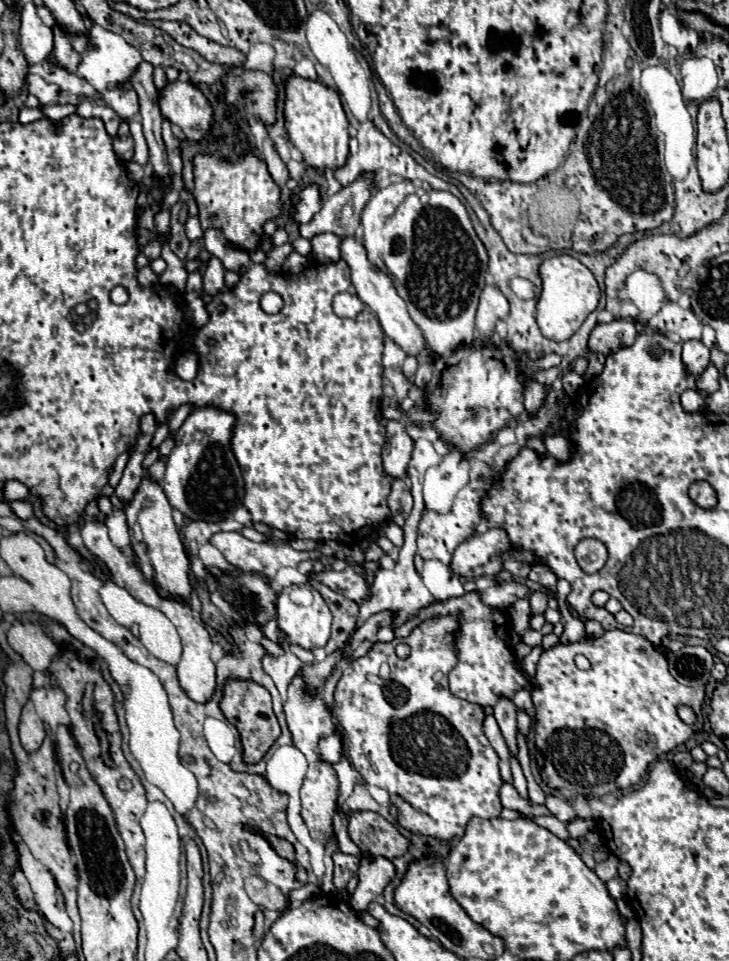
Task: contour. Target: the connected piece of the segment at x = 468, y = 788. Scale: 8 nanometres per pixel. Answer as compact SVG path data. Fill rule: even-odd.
M438 617L438 619L432 619L432 621L426 621L422 623L420 627L416 627L408 637L396 637L394 641L390 643L374 643L370 647L370 651L364 655L364 657L358 657L354 659L342 673L338 685L336 685L336 693L334 693L334 699L336 699L336 717L338 717L338 727L342 729L344 733L344 741L346 741L346 747L348 747L348 757L350 761L354 763L354 767L358 769L358 773L364 777L364 781L368 785L378 785L382 789L388 789L390 793L398 793L400 797L404 797L414 809L426 813L434 823L436 823L436 829L438 829L438 839L452 839L452 837L462 837L464 835L464 829L468 825L468 821L472 817L498 817L500 815L500 797L498 797L498 789L500 789L500 783L502 783L502 777L500 777L500 771L498 771L498 755L494 751L494 747L488 743L484 731L482 731L482 719L484 719L484 707L478 705L478 703L470 703L466 699L460 699L456 697L450 689L448 689L448 671L456 665L456 655L454 655L454 632L460 627L460 622L456 621L456 617ZM398 643L406 643L410 647L410 655L406 659L400 659L396 655L396 645ZM382 663L388 663L390 665L390 679L384 681L380 675L378 675L378 669Z

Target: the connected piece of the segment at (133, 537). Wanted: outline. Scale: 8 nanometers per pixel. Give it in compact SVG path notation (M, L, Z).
M148 475L142 477L134 497L126 505L126 517L130 527L130 541L132 549L138 557L144 577L154 583L162 595L176 595L176 597L190 597L192 587L188 579L188 557L184 553L184 545L172 521L172 505L168 503L162 487L158 481L150 479Z

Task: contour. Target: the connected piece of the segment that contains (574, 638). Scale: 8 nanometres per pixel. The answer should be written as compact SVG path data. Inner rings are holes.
M568 611L564 613L564 633L560 635L560 643L570 645L570 643L580 643L586 639L586 631L584 631L584 623L576 617L572 617Z

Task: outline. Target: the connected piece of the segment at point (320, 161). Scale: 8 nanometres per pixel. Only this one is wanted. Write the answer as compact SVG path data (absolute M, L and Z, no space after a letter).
M300 75L286 77L284 117L290 141L300 149L304 161L316 169L336 169L344 165L348 157L348 119L340 105L340 97L334 89L320 81L304 79Z

